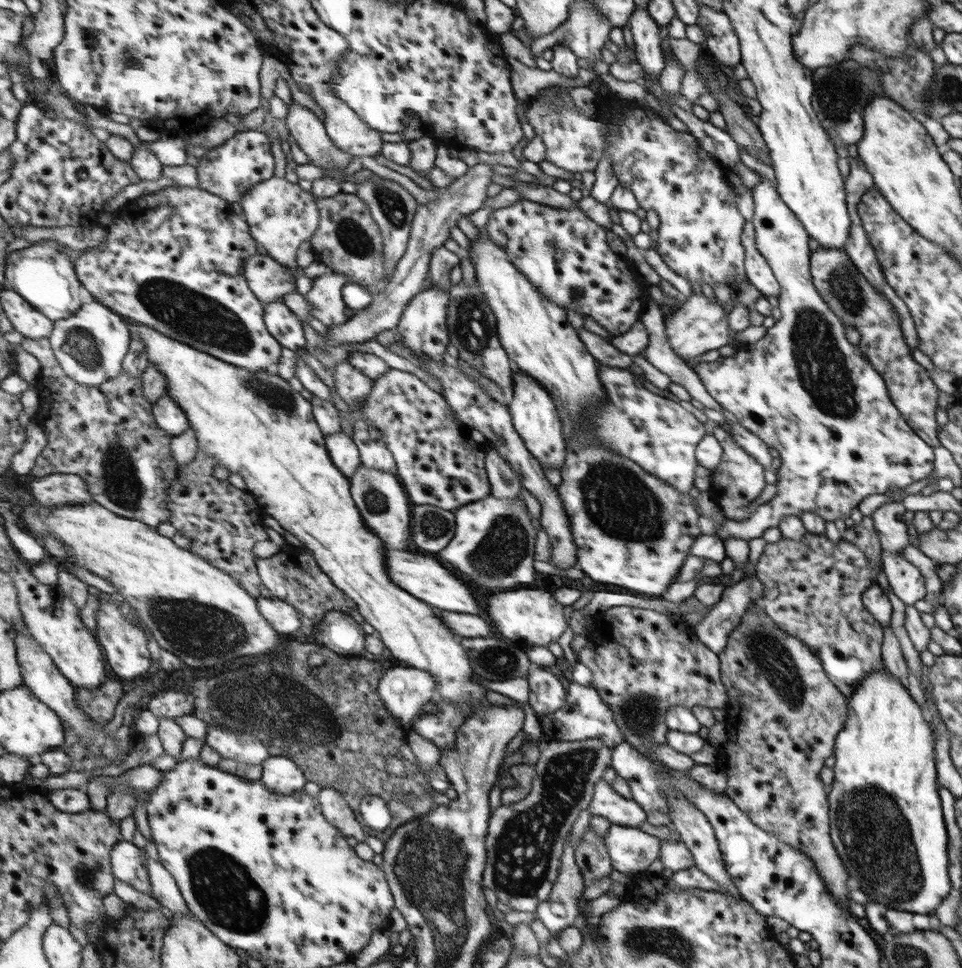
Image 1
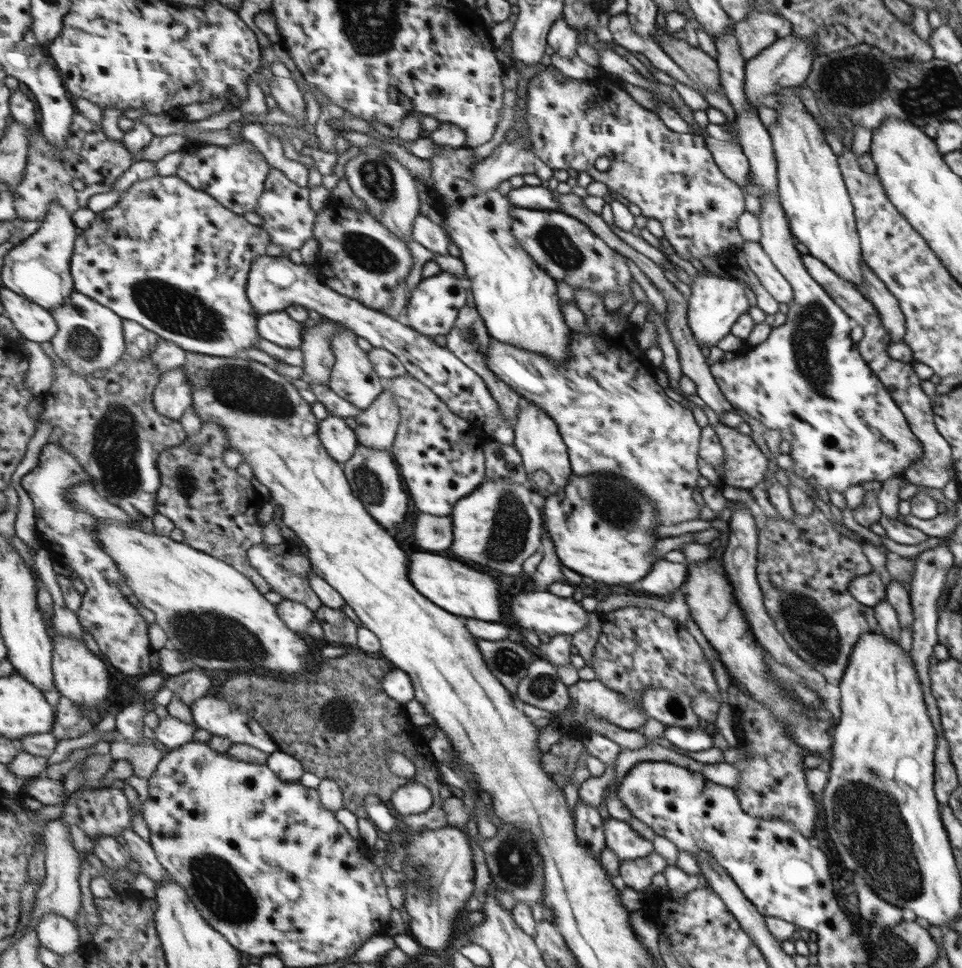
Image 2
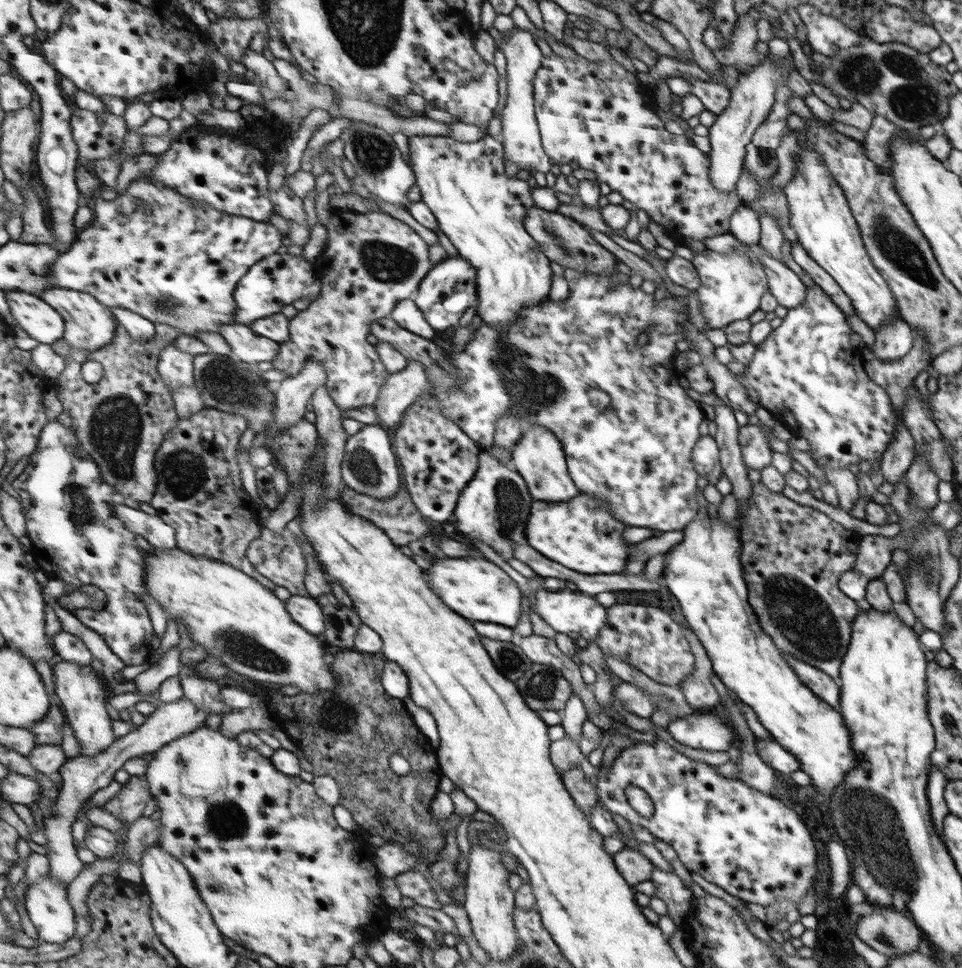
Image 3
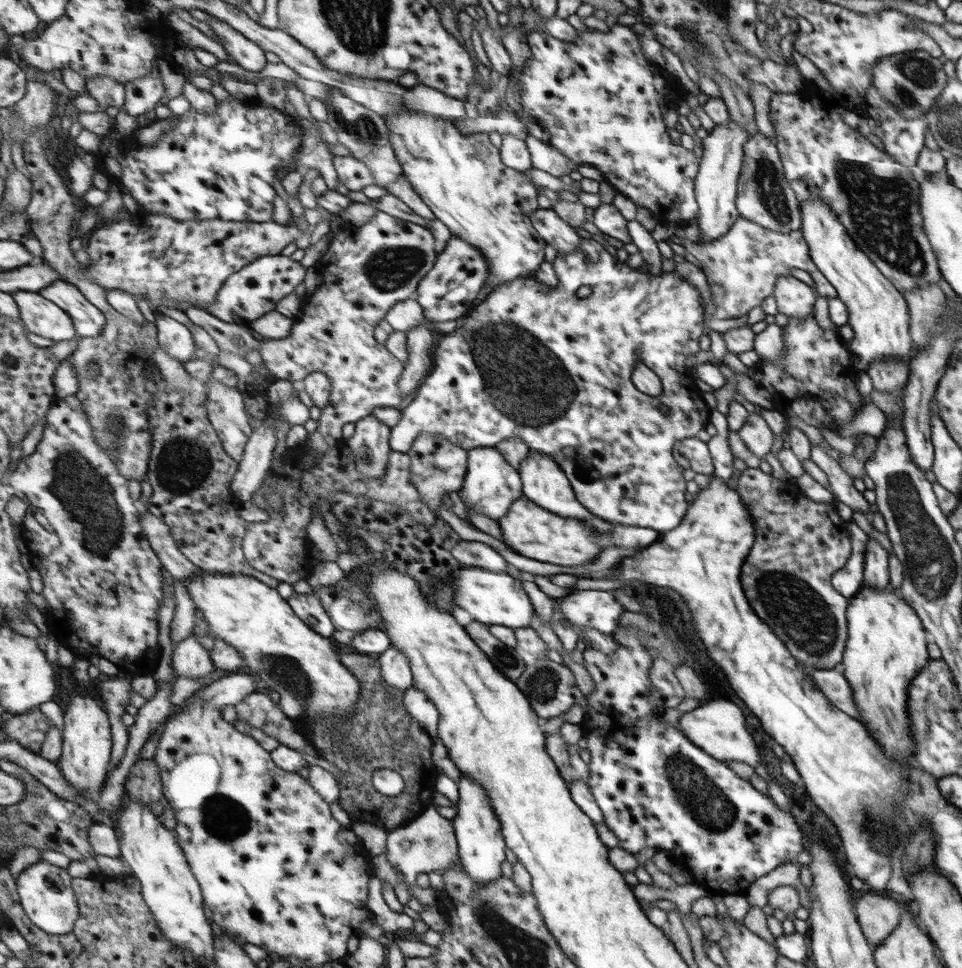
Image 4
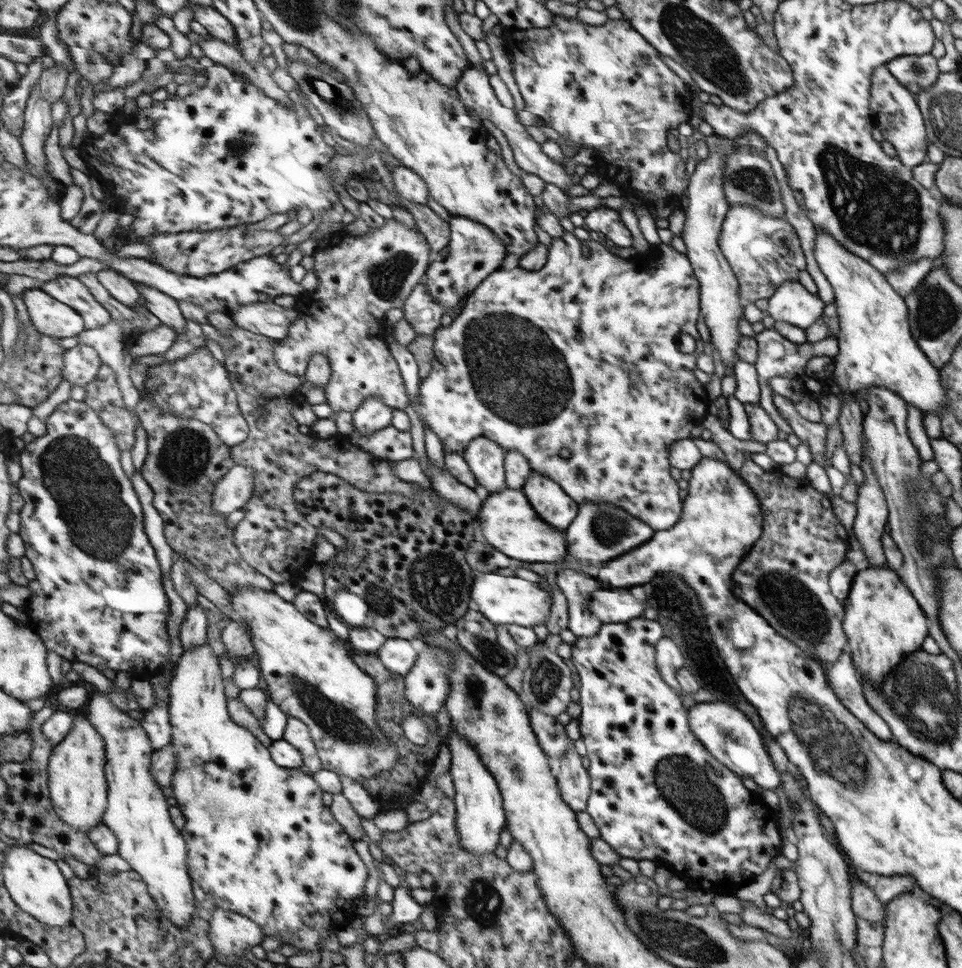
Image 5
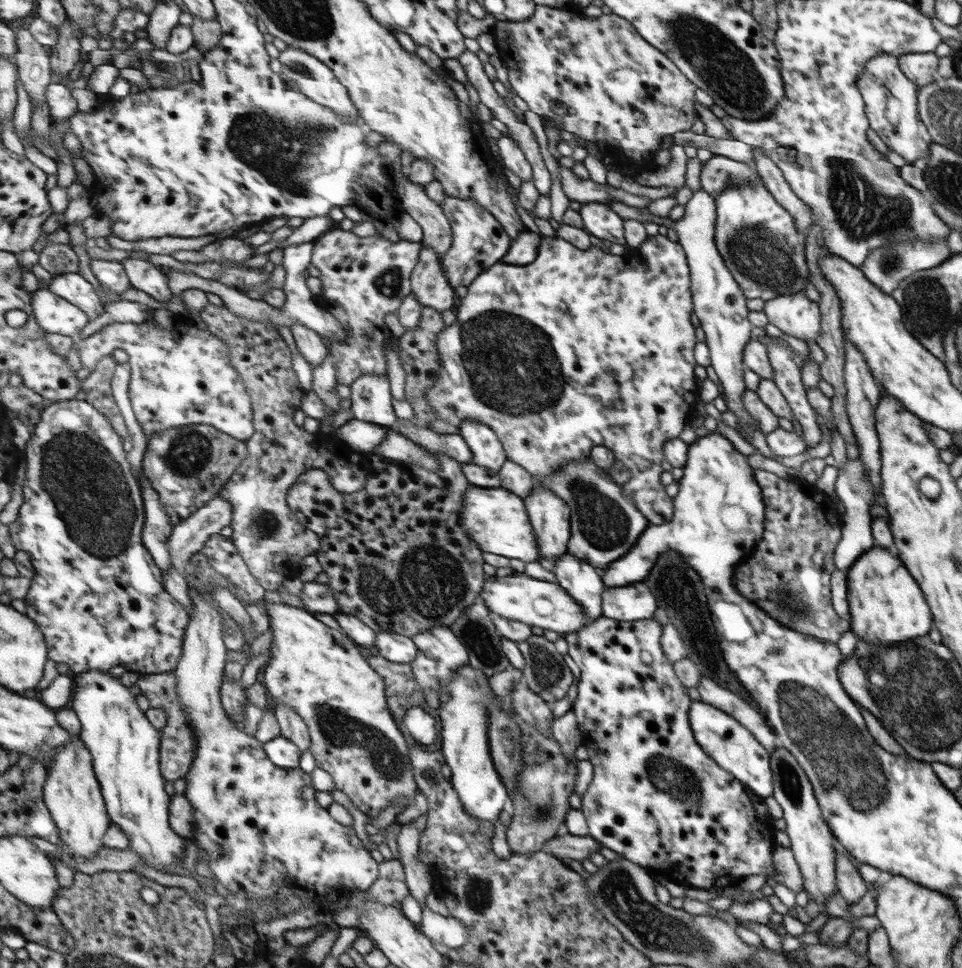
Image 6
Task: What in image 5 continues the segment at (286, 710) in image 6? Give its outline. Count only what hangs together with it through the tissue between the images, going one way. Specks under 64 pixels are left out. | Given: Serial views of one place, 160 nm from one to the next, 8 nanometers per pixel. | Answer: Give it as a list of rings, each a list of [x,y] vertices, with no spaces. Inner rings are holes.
[[[290,716],[286,731],[284,732],[284,739],[301,751],[304,764],[310,768],[312,776],[316,774],[316,772],[324,769],[308,724],[305,724],[305,722],[298,718]]]

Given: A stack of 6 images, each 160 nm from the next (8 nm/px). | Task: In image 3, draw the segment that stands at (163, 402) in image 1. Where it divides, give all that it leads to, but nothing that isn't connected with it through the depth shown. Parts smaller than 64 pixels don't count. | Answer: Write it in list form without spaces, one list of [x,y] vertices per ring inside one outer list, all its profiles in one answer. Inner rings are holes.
[[[176,342],[167,345],[162,352],[162,358],[158,364],[158,371],[161,373],[165,384],[175,393],[180,386],[193,386],[193,356],[190,352],[181,350]]]

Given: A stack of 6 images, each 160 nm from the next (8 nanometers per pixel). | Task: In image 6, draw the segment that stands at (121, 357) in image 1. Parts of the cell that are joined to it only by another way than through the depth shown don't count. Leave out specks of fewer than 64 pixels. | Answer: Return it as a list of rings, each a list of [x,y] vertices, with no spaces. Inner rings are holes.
[[[69,272],[57,275],[50,280],[48,289],[78,305],[91,319],[99,318],[105,312],[103,301],[95,292],[93,284],[87,282],[81,274]]]

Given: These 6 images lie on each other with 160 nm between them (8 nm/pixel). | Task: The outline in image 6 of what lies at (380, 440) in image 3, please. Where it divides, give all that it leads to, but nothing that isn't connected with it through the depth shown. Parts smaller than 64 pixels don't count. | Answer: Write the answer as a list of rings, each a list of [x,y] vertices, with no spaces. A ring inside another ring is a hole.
[[[364,374],[351,386],[351,409],[355,419],[389,428],[398,425],[391,384],[386,376]]]

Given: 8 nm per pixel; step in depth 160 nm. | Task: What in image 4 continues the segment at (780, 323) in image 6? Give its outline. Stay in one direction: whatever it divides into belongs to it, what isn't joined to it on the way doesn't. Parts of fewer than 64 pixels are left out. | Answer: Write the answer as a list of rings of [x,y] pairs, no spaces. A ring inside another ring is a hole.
[[[791,275],[777,277],[772,297],[777,312],[801,320],[813,312],[815,293],[810,285]]]

